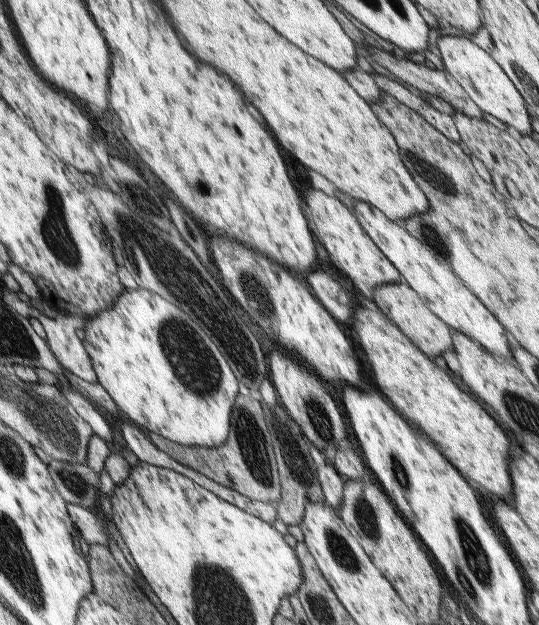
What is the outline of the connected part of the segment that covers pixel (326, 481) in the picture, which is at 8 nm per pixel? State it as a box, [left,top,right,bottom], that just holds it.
[311,448,343,510]

